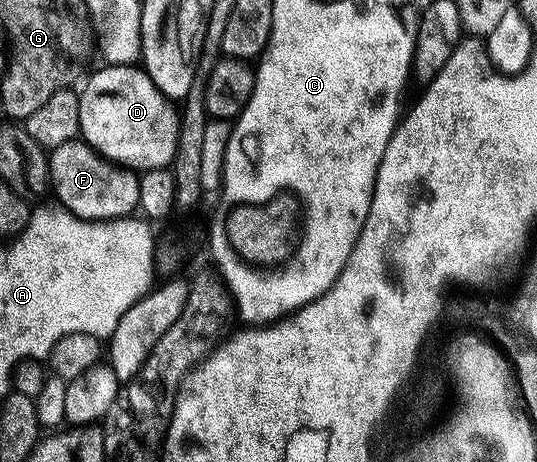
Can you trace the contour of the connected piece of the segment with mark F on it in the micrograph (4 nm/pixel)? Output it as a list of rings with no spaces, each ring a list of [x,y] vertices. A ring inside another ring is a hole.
[[[68,141],[54,149],[49,156],[48,164],[48,181],[50,189],[52,185],[52,189],[59,199],[57,202],[81,221],[113,221],[131,216],[139,208],[140,183],[137,176],[131,170],[108,162],[82,141]]]

